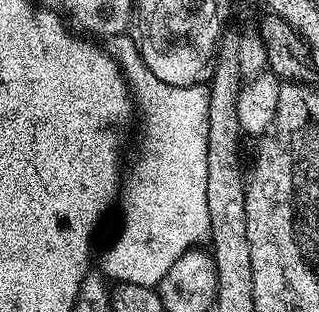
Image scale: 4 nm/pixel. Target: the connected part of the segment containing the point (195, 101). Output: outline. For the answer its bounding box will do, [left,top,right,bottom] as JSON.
[100,33,209,288]

